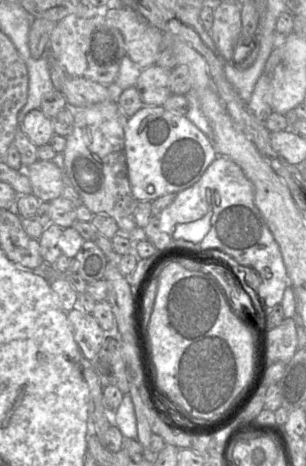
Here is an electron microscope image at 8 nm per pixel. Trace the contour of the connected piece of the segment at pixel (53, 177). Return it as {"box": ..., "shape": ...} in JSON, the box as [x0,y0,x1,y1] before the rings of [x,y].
{"box":[24,159,64,202],"shape":[[[38,159],[24,171],[30,180],[32,194],[40,201],[50,202],[61,196],[64,188],[62,175],[52,160]]]}

